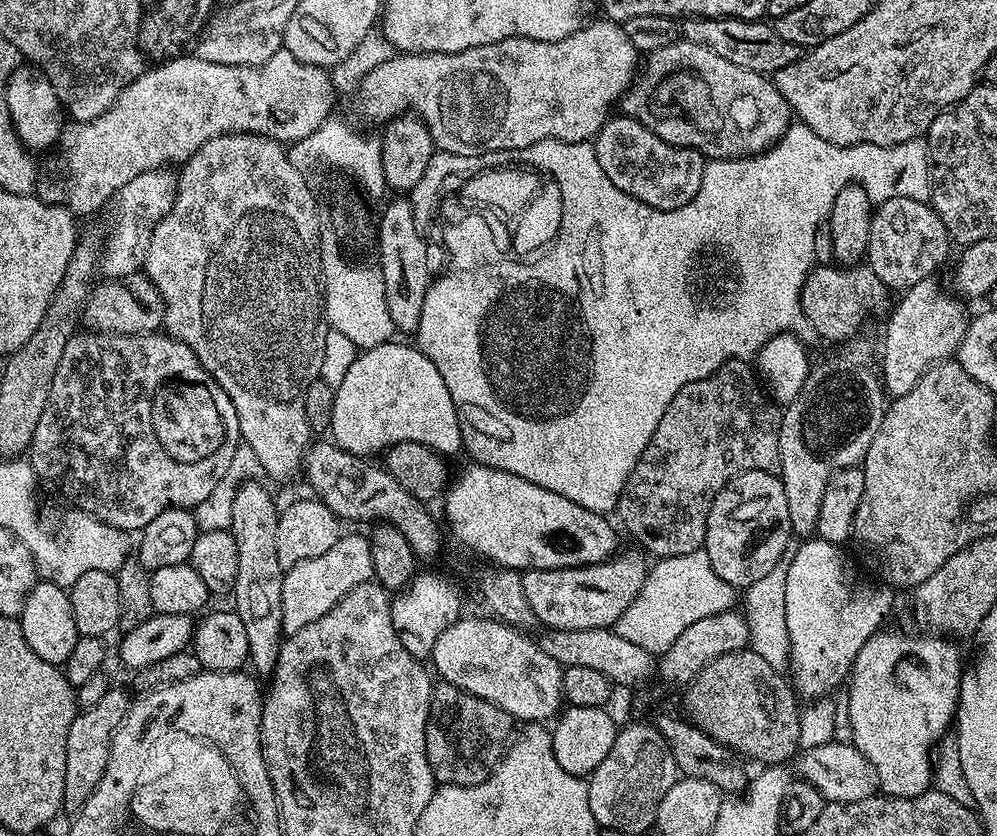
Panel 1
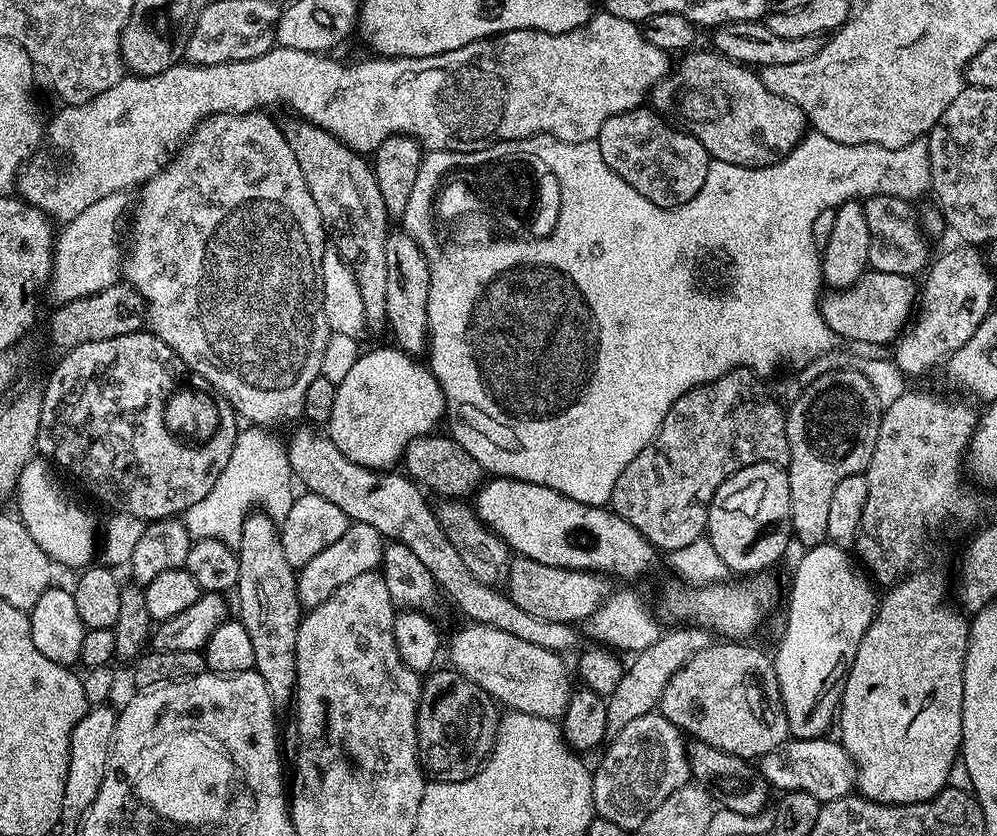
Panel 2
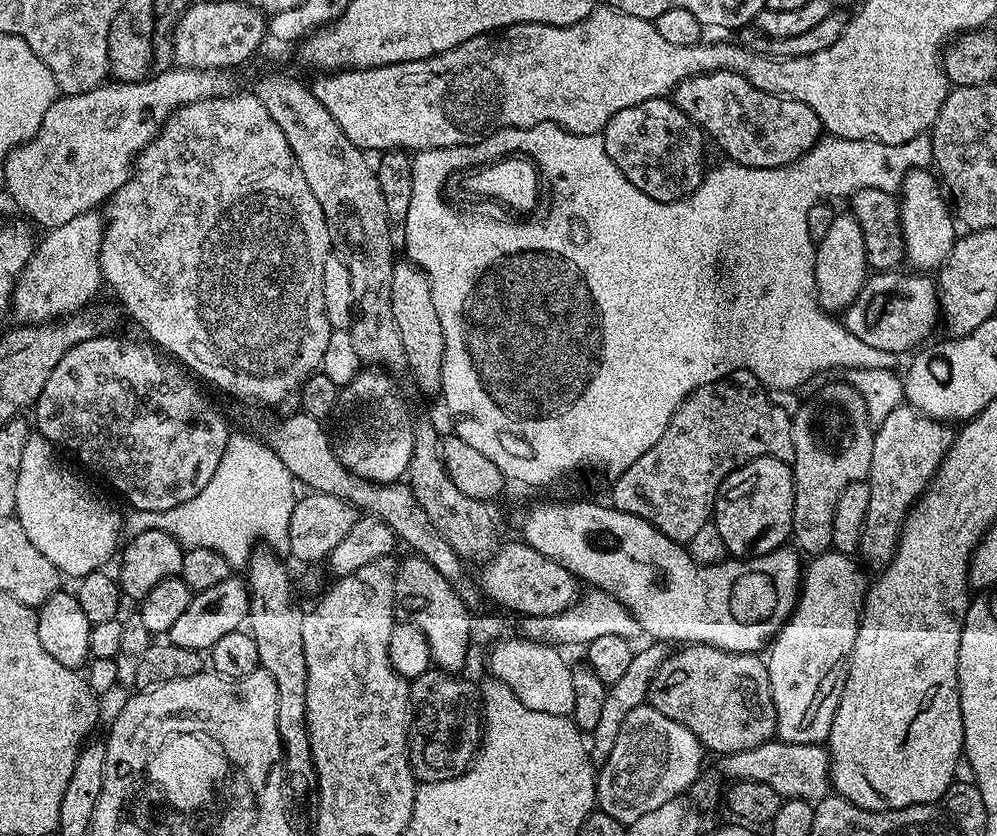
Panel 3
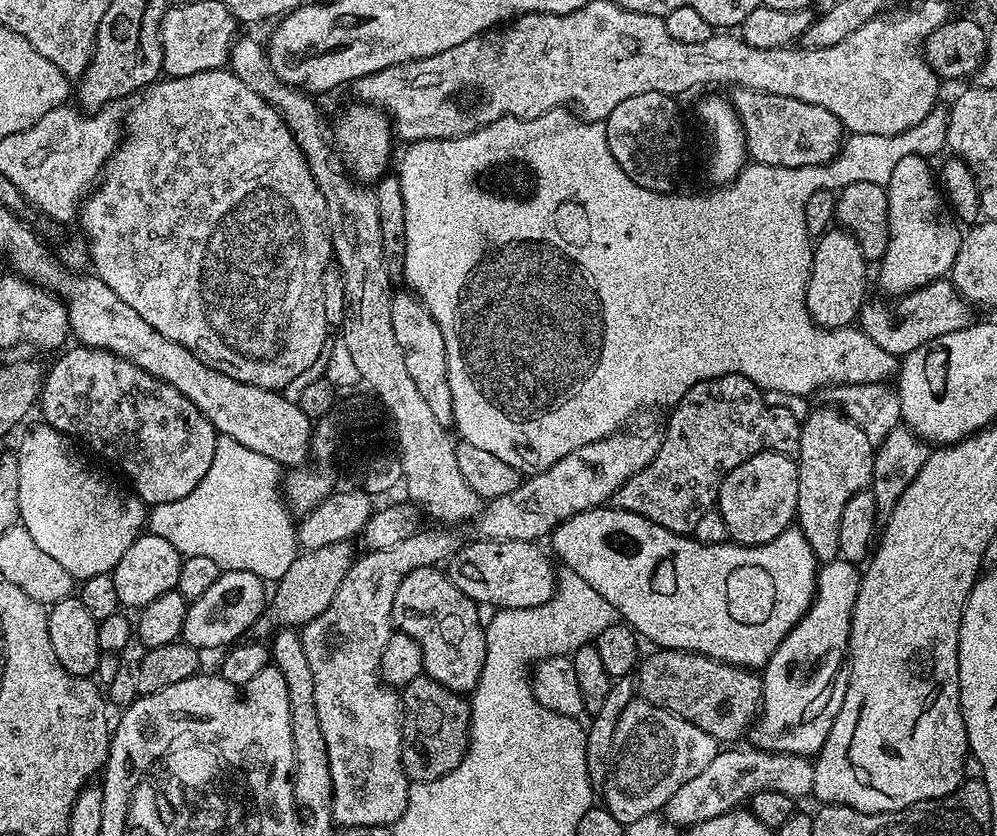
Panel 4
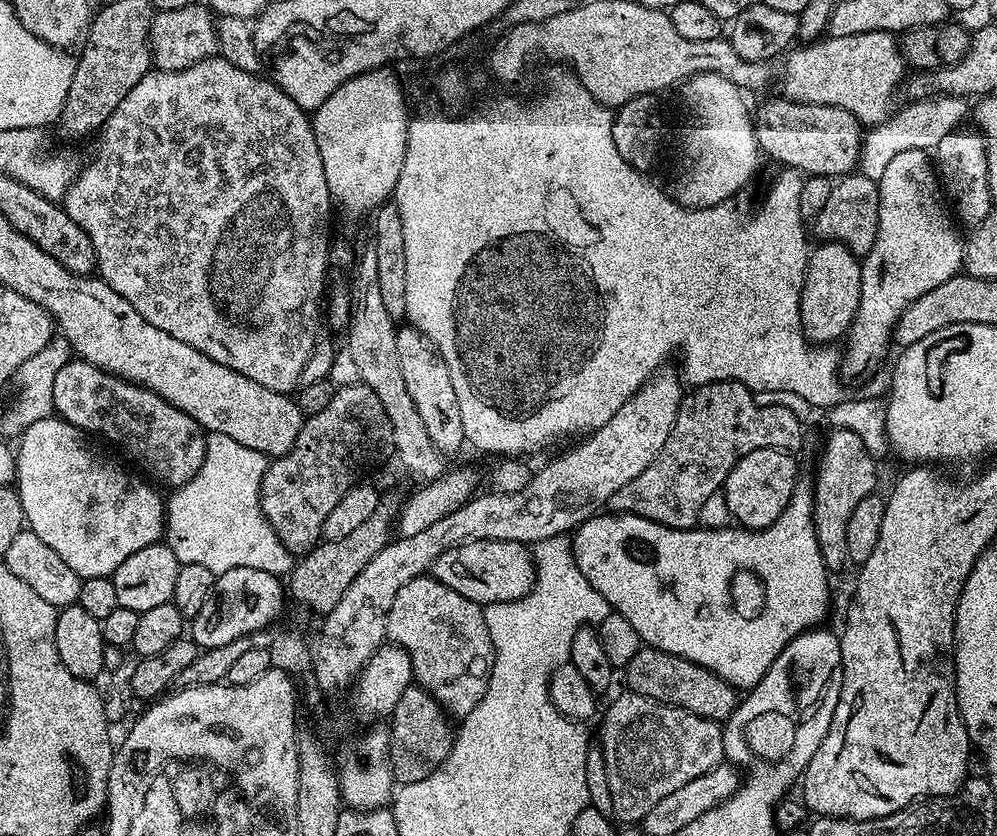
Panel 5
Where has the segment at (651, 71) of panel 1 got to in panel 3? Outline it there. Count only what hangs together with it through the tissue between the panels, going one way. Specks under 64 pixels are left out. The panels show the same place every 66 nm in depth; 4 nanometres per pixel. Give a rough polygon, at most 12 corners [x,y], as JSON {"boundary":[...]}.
{"boundary":[[742,74],[683,80],[674,103],[733,164],[781,168],[822,139],[806,102]]}

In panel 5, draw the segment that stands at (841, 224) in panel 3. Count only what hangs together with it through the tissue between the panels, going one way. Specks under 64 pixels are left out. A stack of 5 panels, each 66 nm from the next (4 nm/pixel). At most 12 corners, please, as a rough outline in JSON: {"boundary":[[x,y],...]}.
{"boundary":[[844,244],[809,251],[804,335],[847,337],[862,298],[861,261]]}

